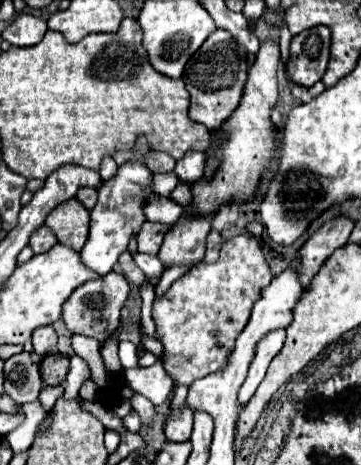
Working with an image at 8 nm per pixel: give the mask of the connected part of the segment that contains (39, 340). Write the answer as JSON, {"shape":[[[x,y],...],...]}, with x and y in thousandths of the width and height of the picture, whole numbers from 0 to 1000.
{"shape":[[[114,701],[91,714],[91,761],[119,770],[141,757],[152,757],[152,744],[158,744],[158,718],[147,710],[147,701]]]}

